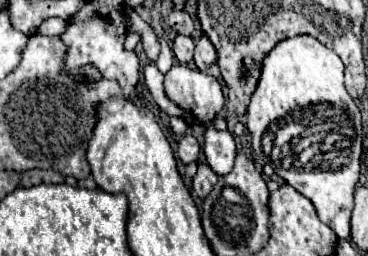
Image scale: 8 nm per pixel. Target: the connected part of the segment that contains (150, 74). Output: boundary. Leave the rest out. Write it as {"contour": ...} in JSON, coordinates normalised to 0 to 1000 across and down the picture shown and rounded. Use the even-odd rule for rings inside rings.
{"contour":[[[418,250],[391,258],[391,266],[386,266],[386,289],[391,289],[391,320],[397,320],[397,336],[402,336],[402,352],[408,352],[408,367],[413,367],[418,398],[424,398],[440,430],[451,430],[451,438],[457,438],[457,453],[505,453],[522,484],[538,484],[522,453],[500,445],[478,406],[467,406],[467,398],[451,383],[451,367],[446,367],[446,336],[440,336],[446,289],[440,289]]]}

